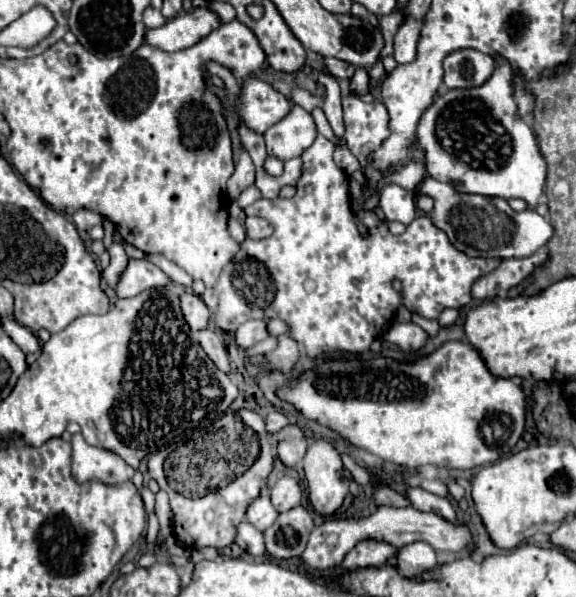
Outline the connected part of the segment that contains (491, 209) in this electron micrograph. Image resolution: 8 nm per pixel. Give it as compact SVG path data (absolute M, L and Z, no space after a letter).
M430 176L420 184L420 192L434 198L434 210L430 212L434 224L442 228L448 234L450 242L468 256L524 258L534 254L540 246L544 246L554 232L550 222L546 222L538 212L534 210L516 212L504 198L458 194L454 192L452 184L442 184Z

